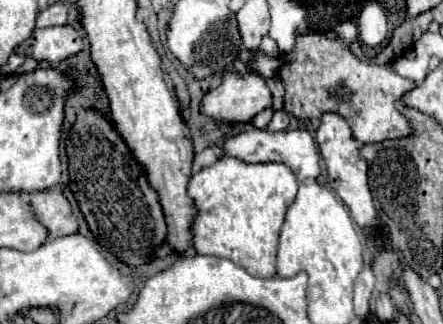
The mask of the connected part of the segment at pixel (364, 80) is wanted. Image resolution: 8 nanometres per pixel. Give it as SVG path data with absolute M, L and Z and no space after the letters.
M307 33L295 39L295 45L289 53L281 55L283 63L279 67L279 79L285 87L285 105L287 113L293 113L297 119L321 119L323 113L341 115L359 143L379 143L385 139L397 139L409 135L409 121L399 113L401 97L415 87L413 81L397 75L391 67L377 67L357 61L357 57L341 45L337 39L329 39L321 33Z

